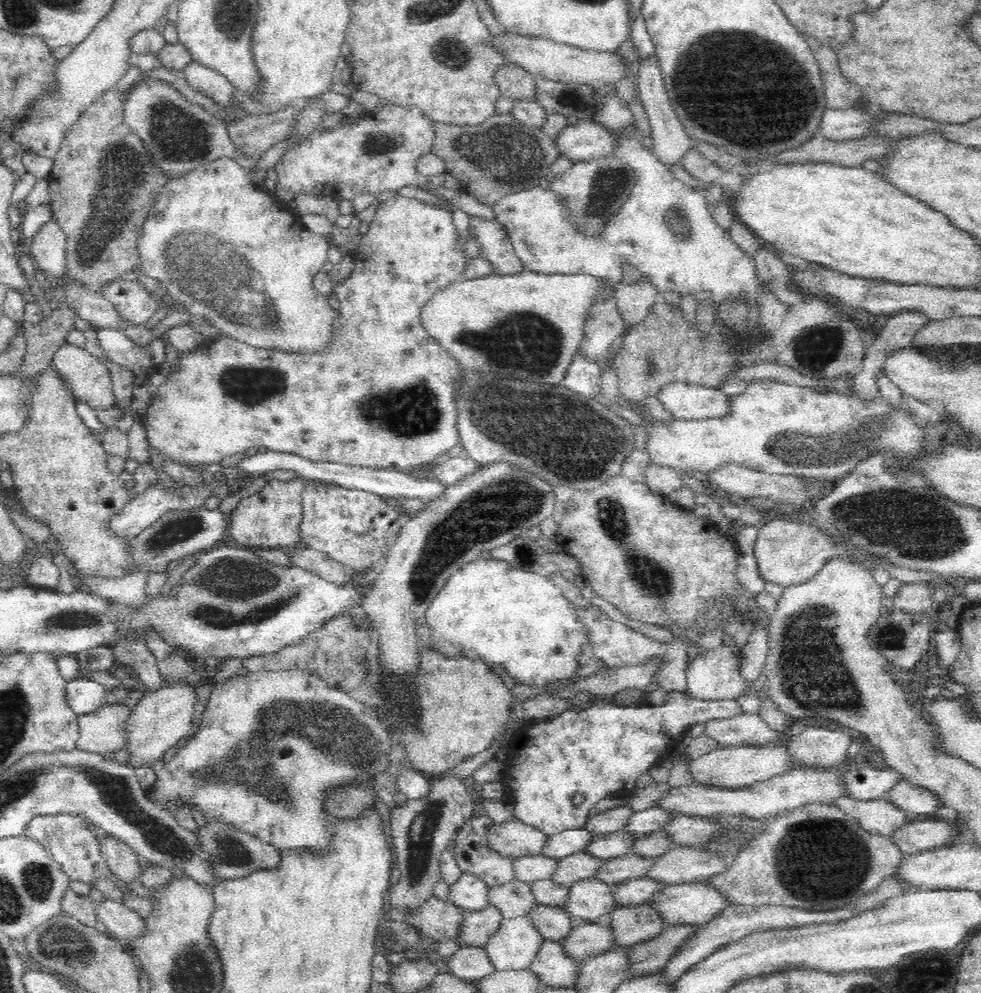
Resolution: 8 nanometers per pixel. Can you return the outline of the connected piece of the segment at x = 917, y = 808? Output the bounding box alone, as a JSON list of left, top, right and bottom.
[886,781,944,816]

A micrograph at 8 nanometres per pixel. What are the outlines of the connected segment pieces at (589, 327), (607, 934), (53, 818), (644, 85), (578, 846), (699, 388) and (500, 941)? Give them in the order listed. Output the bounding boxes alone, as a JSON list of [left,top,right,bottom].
[[579,298,628,363],[560,922,619,964],[24,812,128,890],[636,52,692,164],[543,827,596,861],[657,382,731,420],[485,916,546,971]]

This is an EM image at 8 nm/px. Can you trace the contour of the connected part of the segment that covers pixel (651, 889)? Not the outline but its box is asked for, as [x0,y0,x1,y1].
[614,876,668,907]

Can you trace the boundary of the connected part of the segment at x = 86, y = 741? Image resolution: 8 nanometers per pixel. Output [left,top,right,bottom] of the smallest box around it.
[75,701,133,760]

